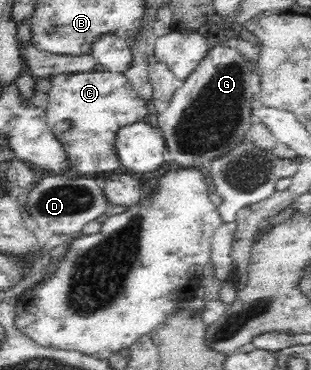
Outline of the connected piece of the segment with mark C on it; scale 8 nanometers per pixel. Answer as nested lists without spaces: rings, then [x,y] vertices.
[[[92,70],[88,73],[54,77],[54,89],[47,95],[45,116],[48,127],[64,145],[72,164],[72,176],[96,177],[118,169],[116,133],[125,125],[141,122],[148,115],[146,100],[133,89],[124,73]]]

